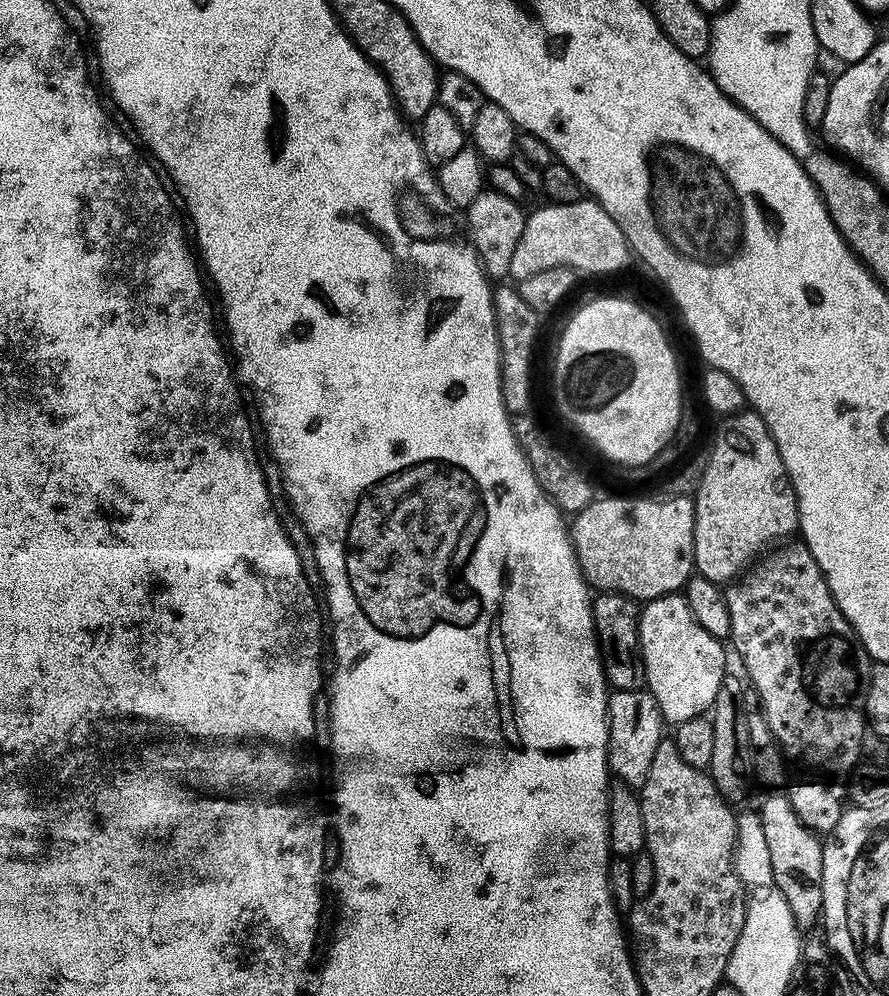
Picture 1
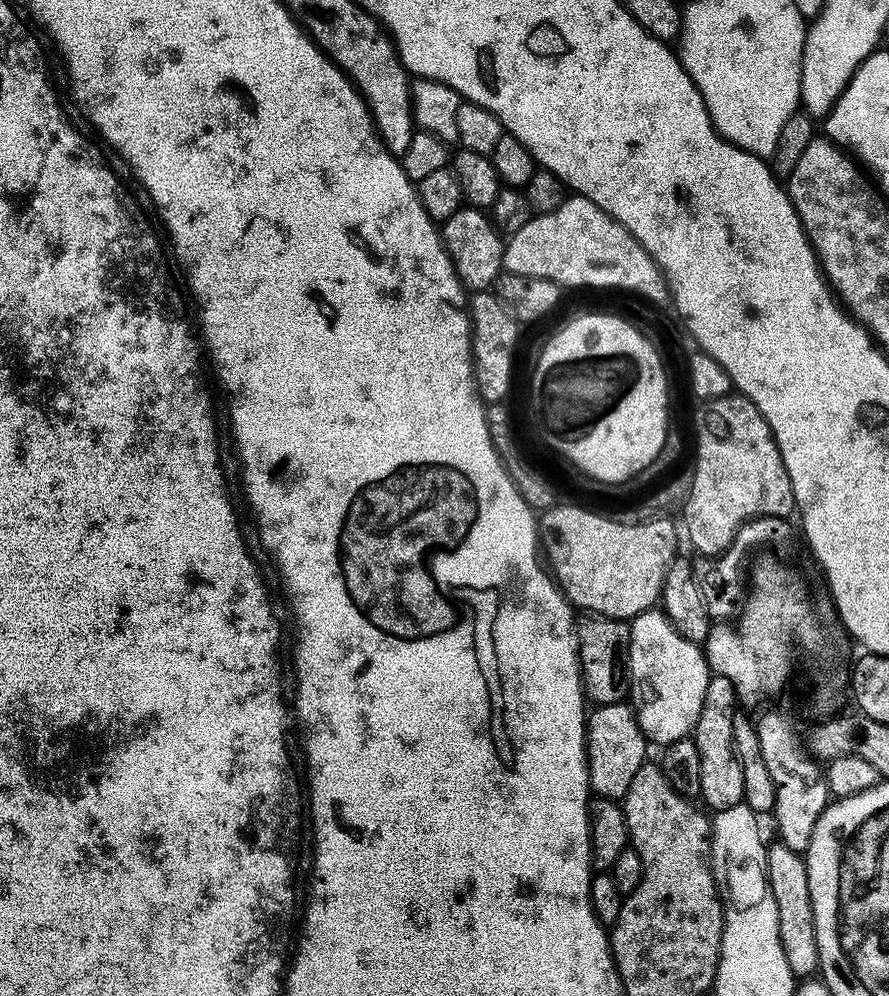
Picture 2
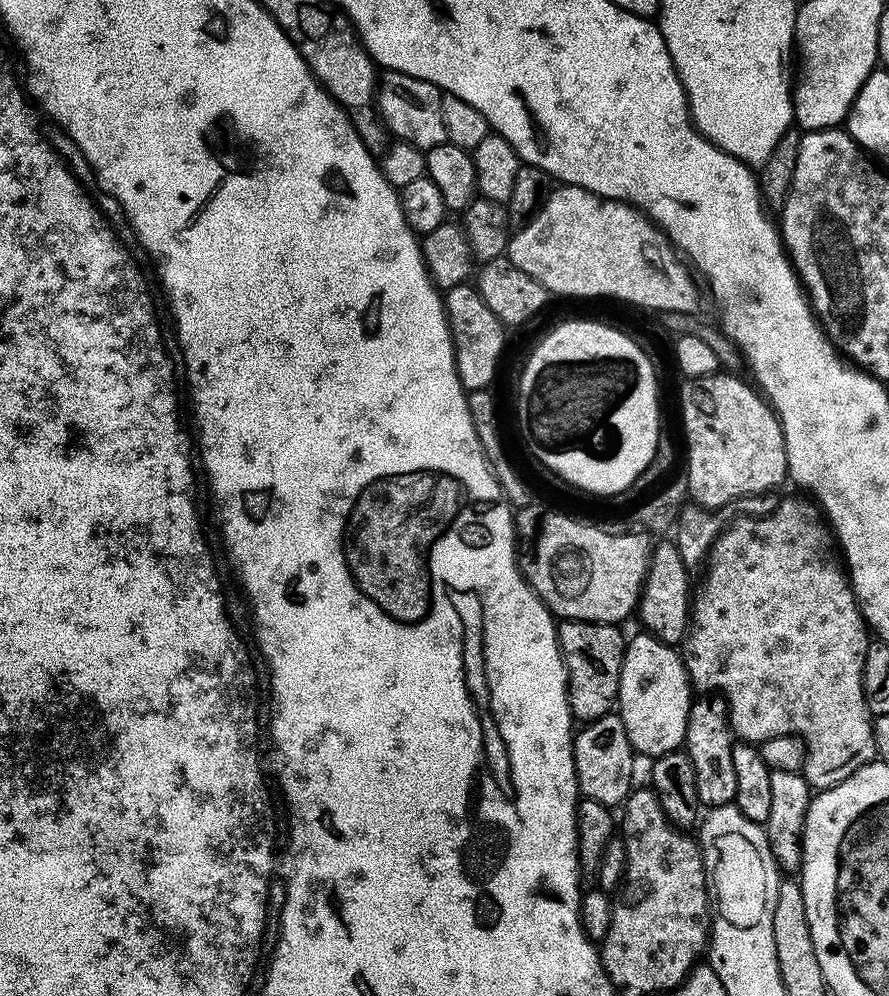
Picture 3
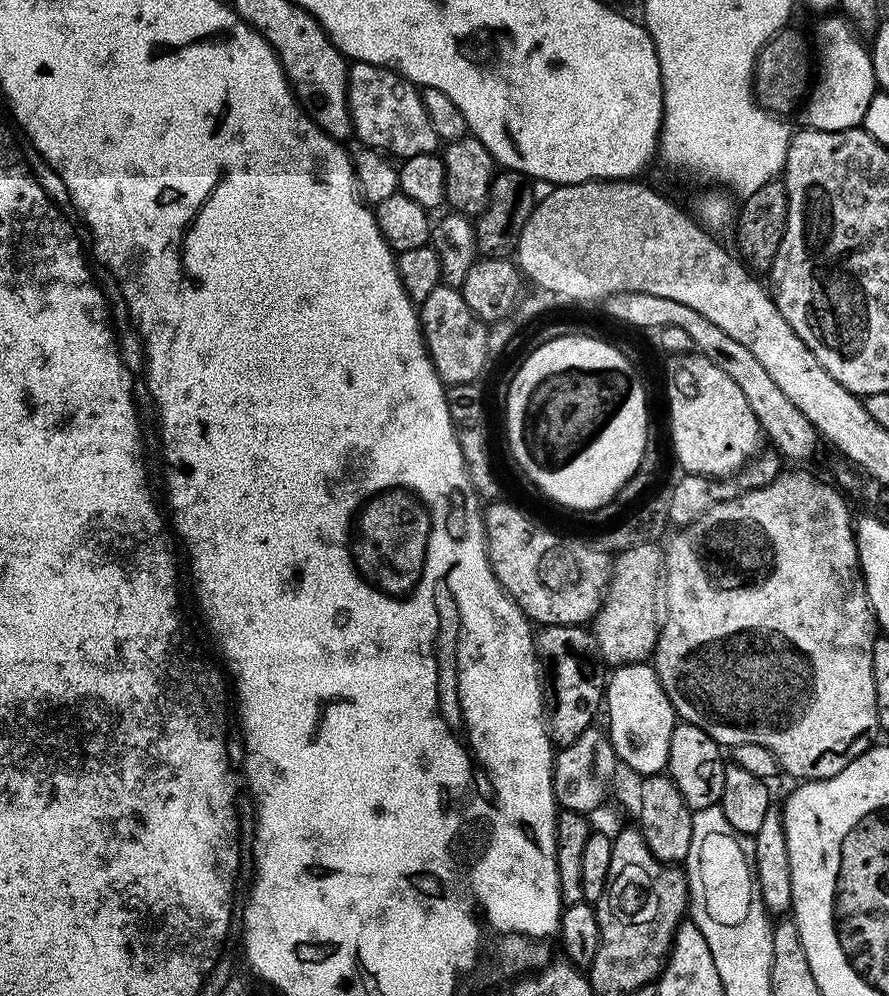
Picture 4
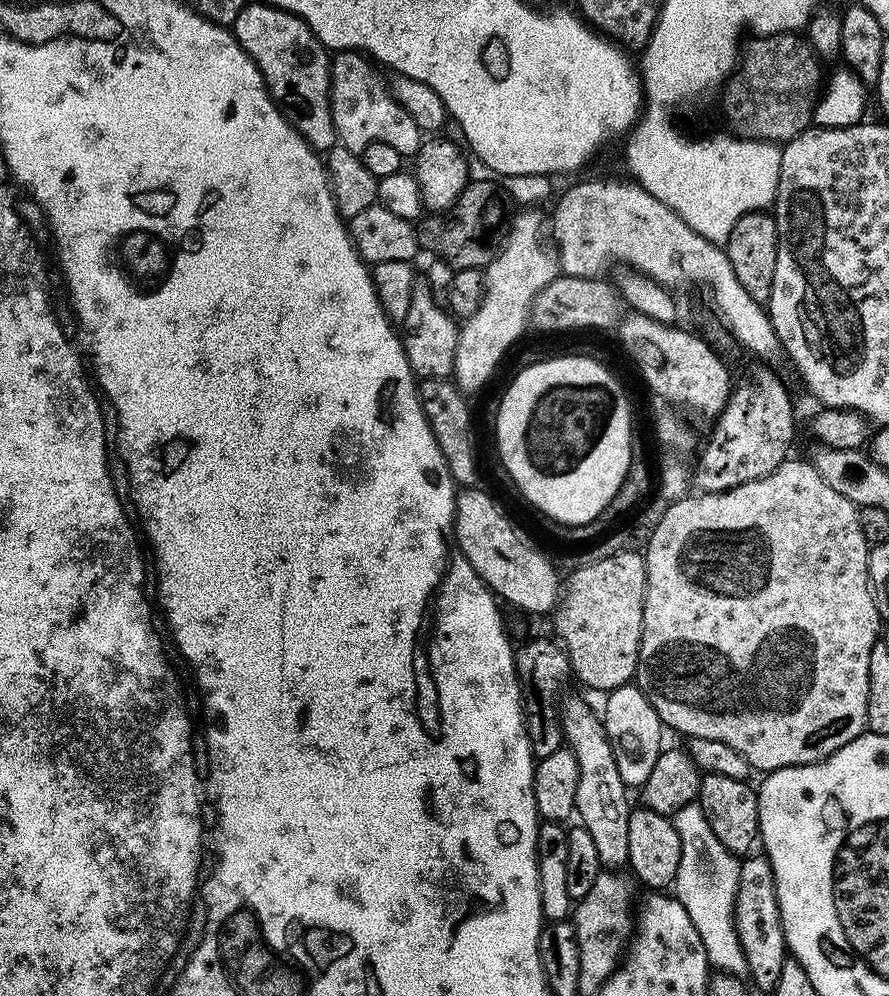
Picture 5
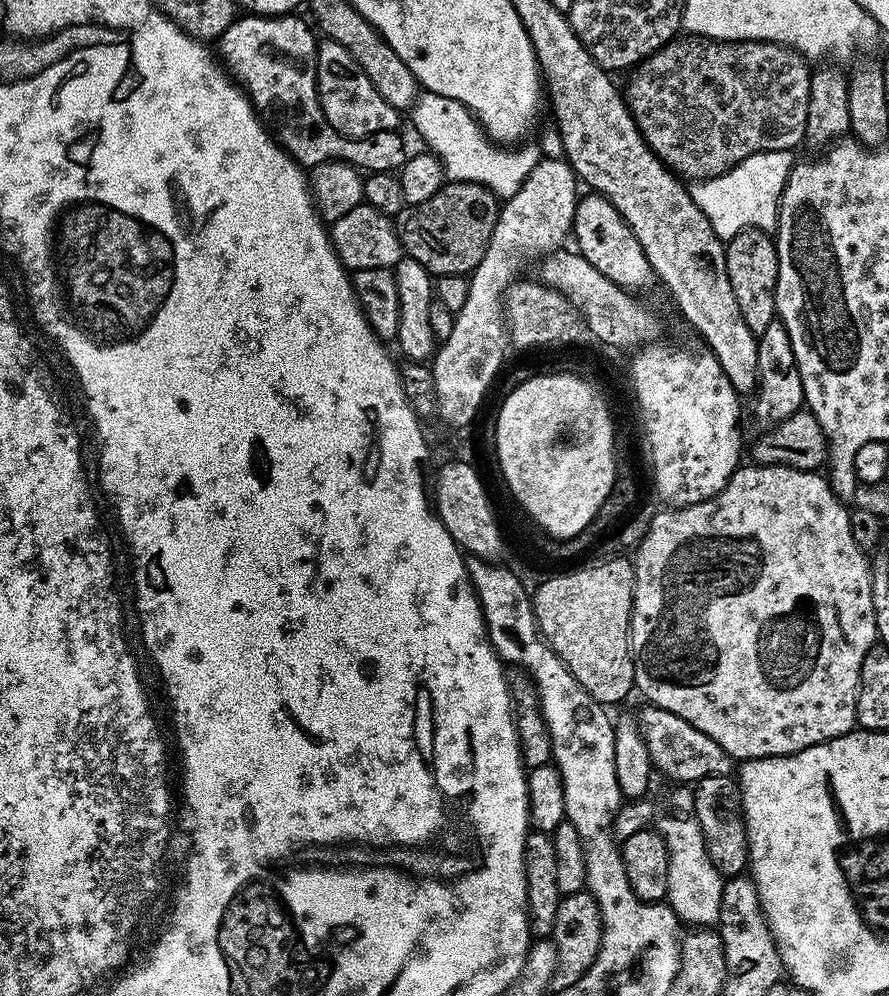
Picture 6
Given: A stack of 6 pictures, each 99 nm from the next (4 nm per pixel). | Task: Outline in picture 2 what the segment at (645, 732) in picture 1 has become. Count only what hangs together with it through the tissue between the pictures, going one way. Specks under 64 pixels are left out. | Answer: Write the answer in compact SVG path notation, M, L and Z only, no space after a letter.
M628 702L595 705L586 716L586 735L591 791L597 796L623 801L630 790L630 782L634 782L634 774L638 774L646 762L647 756L644 755L650 749L650 741L640 729L636 709Z

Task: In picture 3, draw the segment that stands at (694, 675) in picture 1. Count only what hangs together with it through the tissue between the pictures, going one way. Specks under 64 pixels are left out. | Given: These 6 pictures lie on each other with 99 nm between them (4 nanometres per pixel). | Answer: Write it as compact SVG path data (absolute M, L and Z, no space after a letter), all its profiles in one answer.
M643 635L627 641L616 702L633 749L639 755L641 752L647 758L655 758L675 752L685 743L694 689L684 668L683 655L656 636Z

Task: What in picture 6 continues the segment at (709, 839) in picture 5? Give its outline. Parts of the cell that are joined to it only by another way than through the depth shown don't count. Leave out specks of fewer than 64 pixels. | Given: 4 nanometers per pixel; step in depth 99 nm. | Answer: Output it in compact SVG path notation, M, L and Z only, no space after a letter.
M673 788L676 789L669 794L664 808L662 804L662 811L654 824L655 831L666 842L666 850L670 854L670 882L666 903L675 910L685 925L712 926L716 924L718 910L722 906L725 877L720 875L707 853L702 826L698 826L698 818L694 814L692 788Z

